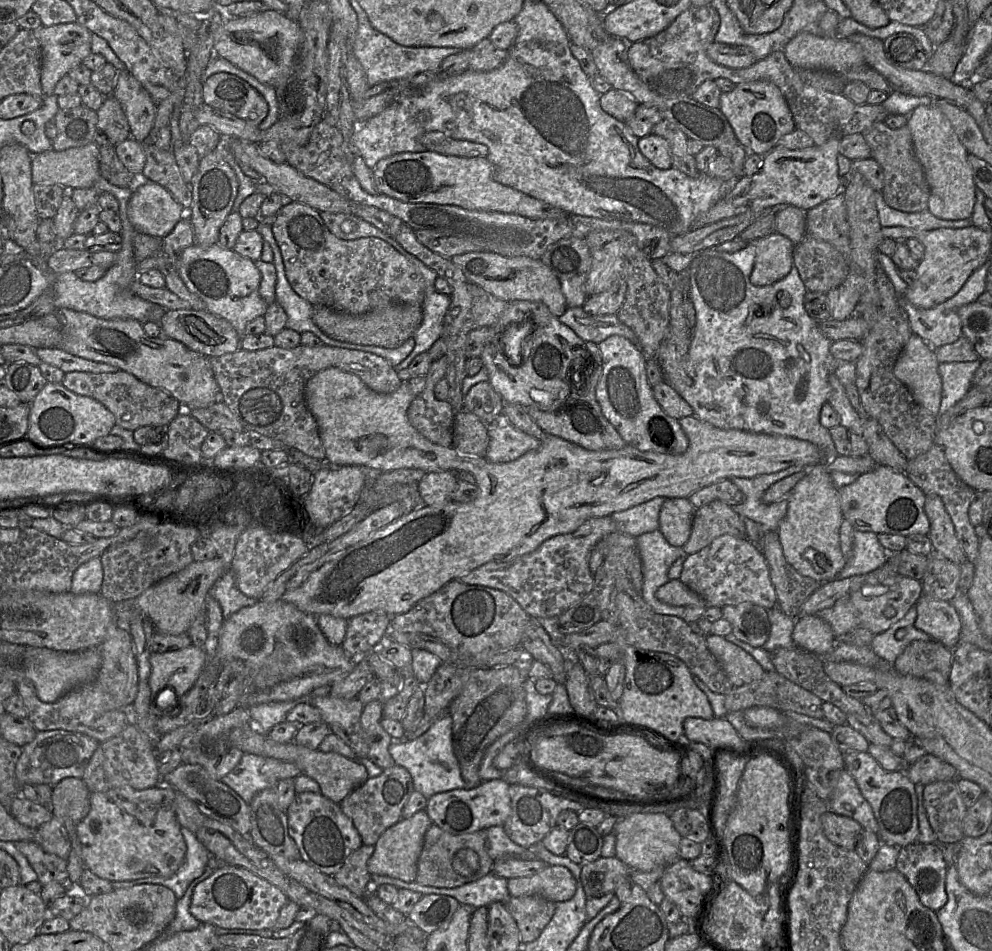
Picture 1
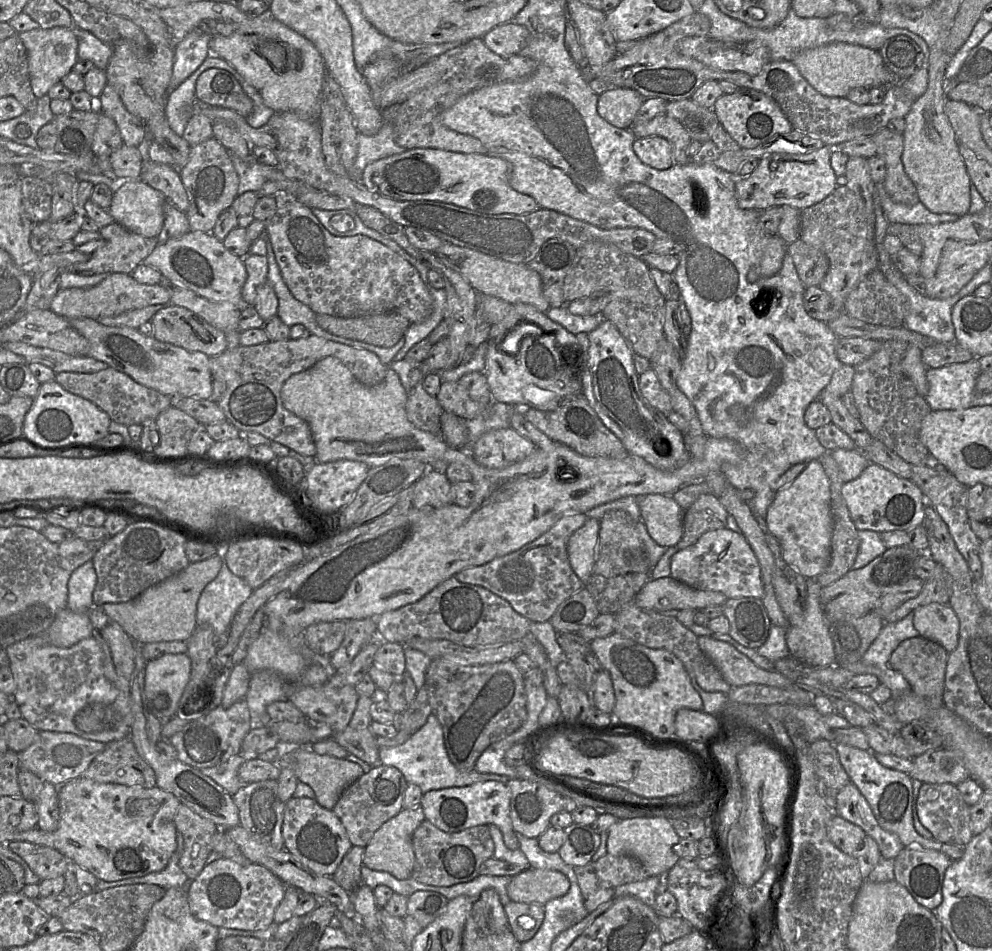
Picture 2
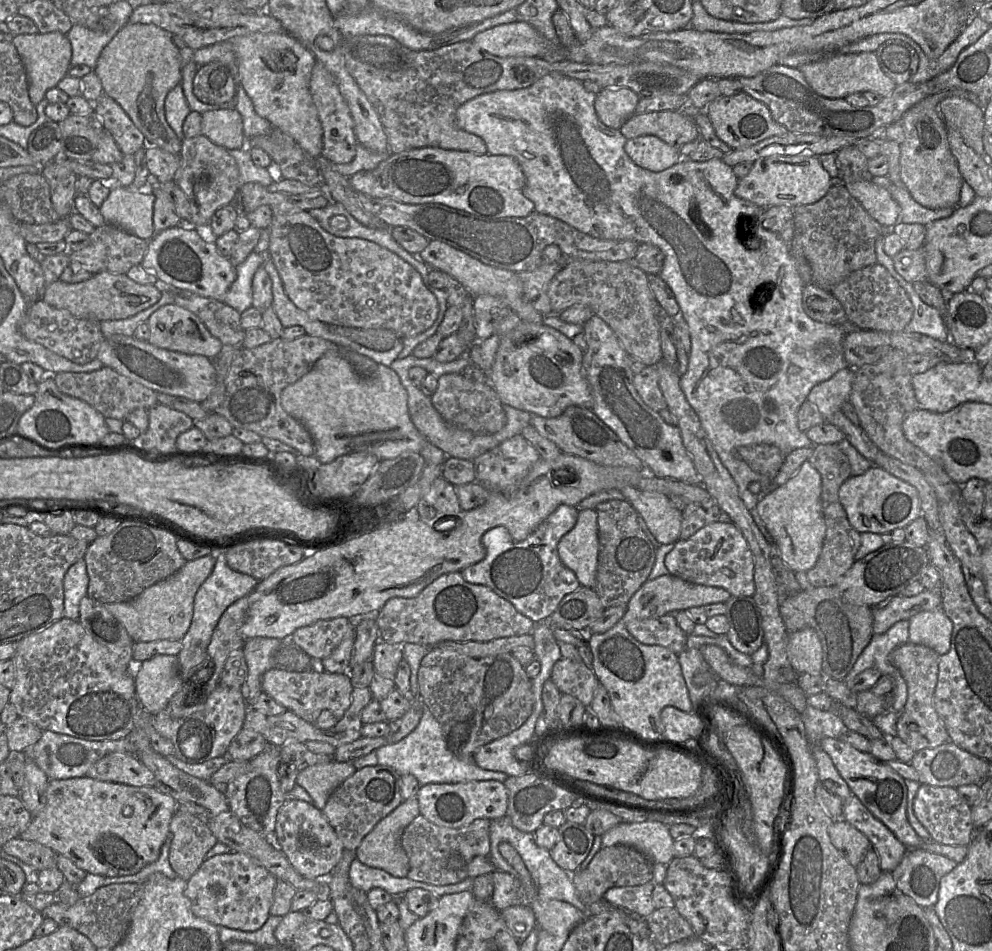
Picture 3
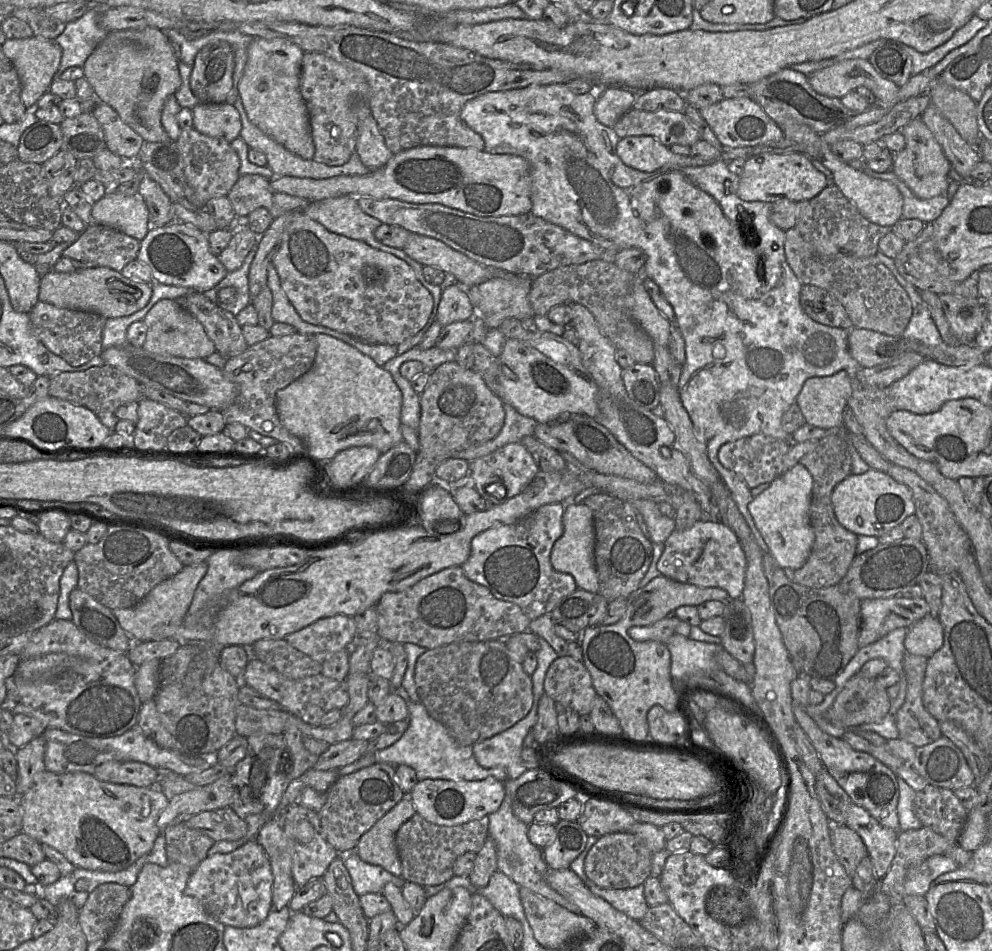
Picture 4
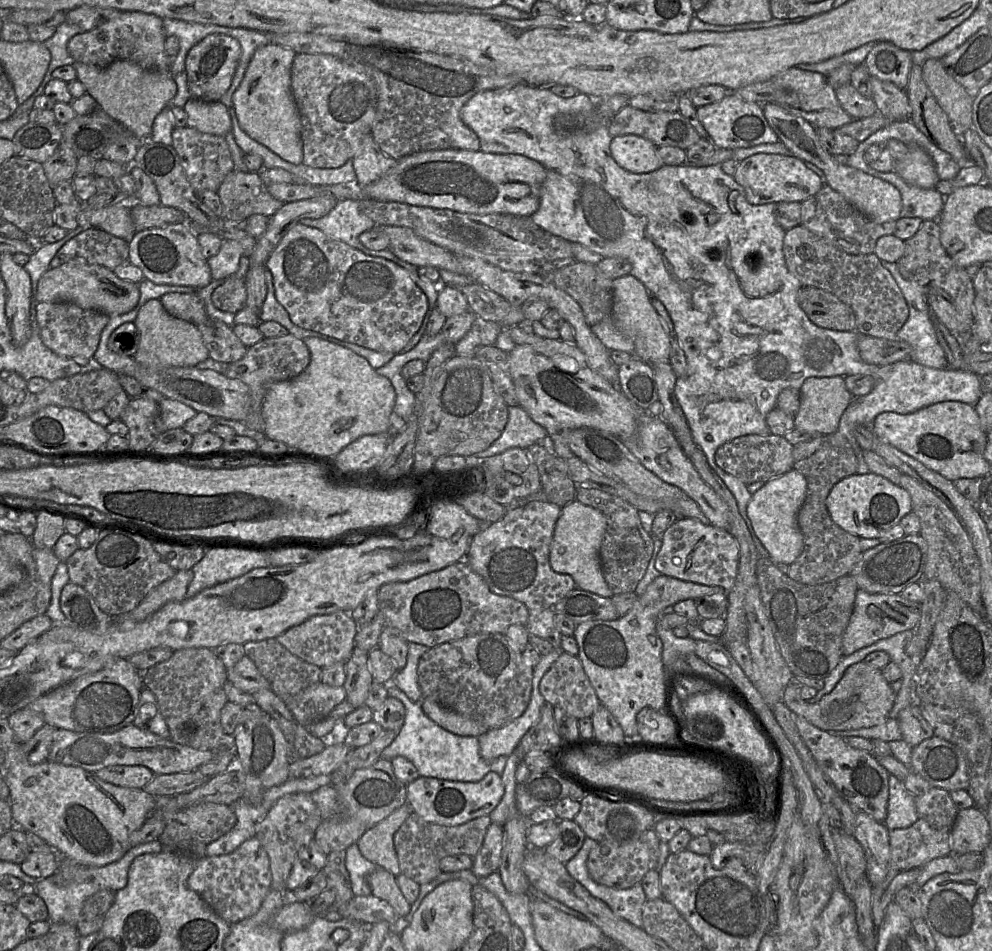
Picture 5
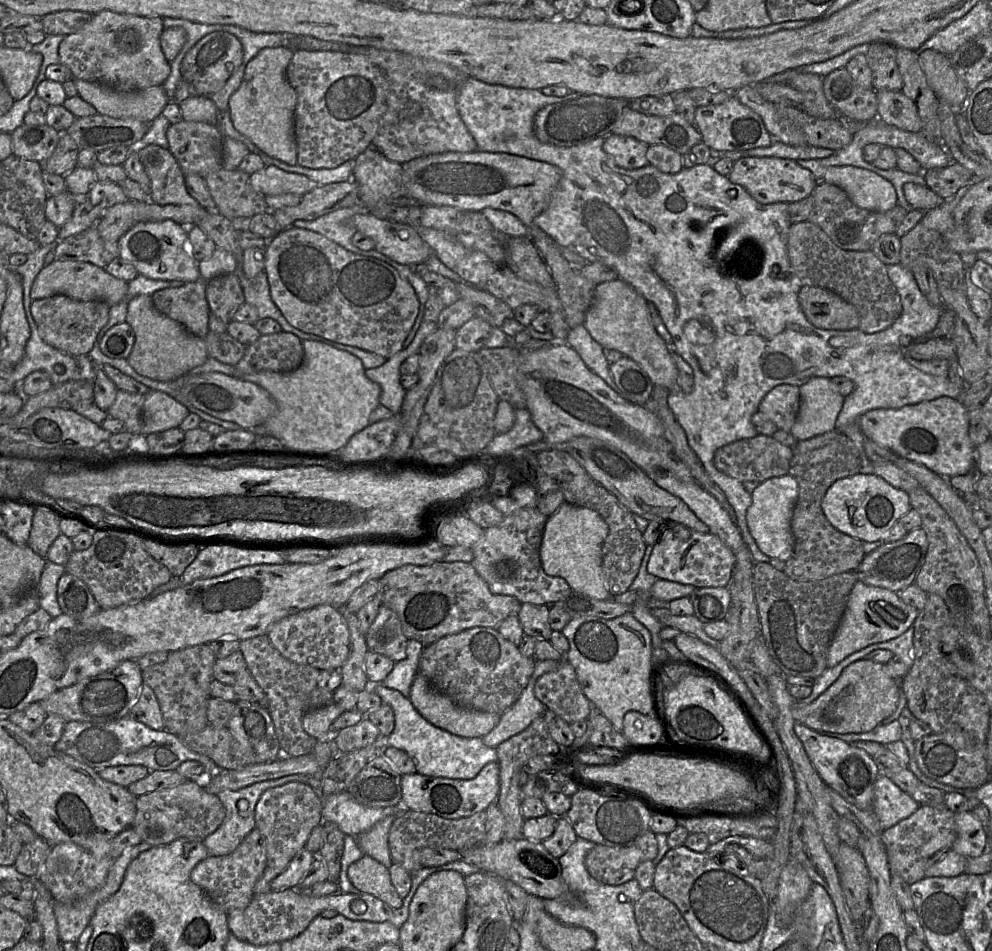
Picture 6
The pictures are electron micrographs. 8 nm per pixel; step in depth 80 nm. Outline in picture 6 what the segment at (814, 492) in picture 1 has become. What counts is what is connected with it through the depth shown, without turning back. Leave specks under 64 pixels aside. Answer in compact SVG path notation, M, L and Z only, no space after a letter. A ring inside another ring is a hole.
M790 474L770 478L760 483L751 495L752 503L746 519L752 537L764 554L786 562L794 552L791 519L799 495L797 480Z

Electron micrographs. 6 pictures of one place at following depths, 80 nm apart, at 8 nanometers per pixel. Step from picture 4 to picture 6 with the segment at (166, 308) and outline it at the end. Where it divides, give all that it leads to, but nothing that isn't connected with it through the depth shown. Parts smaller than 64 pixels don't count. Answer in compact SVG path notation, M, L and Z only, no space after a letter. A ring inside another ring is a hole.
M141 294L129 301L125 323L128 323L135 333L135 343L127 361L142 376L163 382L172 381L204 364L208 359L204 339L189 333L183 325L159 312L151 296Z

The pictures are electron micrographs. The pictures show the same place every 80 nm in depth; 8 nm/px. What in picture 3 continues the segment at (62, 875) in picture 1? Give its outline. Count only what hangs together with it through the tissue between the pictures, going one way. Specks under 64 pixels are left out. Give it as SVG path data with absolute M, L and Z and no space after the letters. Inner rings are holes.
M18 837L9 840L1 849L7 854L19 858L36 871L57 867L58 854L51 848L35 841Z

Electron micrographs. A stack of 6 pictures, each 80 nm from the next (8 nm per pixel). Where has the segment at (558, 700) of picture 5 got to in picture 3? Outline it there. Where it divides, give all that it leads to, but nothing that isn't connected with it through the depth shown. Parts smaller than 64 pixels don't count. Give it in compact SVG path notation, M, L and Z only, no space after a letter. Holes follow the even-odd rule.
M567 658L558 660L552 669L550 679L561 694L569 694L580 700L589 708L599 681L593 672L583 662Z

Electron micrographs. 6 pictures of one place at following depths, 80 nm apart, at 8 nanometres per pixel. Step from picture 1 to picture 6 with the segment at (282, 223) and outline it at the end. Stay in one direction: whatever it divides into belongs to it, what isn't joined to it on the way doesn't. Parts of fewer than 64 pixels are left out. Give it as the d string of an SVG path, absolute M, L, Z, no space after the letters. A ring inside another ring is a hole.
M290 227L269 240L265 248L264 272L273 302L293 327L386 359L403 349L419 313L420 302L414 288L395 268L373 257L350 252L311 230Z

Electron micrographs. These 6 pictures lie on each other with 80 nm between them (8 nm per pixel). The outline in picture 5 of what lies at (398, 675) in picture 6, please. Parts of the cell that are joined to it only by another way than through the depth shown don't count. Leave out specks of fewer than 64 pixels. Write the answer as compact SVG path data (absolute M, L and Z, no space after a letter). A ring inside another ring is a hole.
M409 642L407 663L402 670L397 671L391 681L391 684L401 689L415 703L423 698L417 676L418 663L423 653L428 650L429 647L425 645Z

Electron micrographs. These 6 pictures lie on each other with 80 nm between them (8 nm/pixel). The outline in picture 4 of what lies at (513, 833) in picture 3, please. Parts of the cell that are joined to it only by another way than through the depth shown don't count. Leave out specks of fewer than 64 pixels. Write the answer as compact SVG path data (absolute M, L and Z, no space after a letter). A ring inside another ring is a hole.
M510 795L505 797L499 809L488 815L489 836L497 848L498 871L507 875L520 887L530 889L540 897L552 900L559 905L581 914L578 906L570 902L564 896L552 889L546 880L546 873L549 869L543 857L542 849L532 844L528 838L528 825L520 821L512 811Z

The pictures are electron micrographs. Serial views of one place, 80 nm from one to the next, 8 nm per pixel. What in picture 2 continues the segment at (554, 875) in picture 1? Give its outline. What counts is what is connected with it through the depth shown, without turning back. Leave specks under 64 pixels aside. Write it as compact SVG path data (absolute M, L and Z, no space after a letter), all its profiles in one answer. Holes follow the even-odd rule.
M530 867L510 879L507 894L513 902L544 905L565 895L569 888L570 881L563 873Z

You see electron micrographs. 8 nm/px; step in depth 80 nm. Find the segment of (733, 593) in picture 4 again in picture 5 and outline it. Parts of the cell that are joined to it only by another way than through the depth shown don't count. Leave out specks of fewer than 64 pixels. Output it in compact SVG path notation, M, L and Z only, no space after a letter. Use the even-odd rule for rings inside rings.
M679 518L661 536L662 547L655 568L662 575L706 586L719 586L729 592L739 565L739 546L727 530L704 524L698 519Z

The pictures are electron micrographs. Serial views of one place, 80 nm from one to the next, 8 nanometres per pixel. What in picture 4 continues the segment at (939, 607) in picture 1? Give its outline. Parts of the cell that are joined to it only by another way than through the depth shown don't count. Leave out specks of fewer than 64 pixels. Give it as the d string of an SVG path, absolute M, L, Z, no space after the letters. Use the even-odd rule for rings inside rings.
M924 616L908 627L906 653L929 658L943 645L943 627L938 617Z

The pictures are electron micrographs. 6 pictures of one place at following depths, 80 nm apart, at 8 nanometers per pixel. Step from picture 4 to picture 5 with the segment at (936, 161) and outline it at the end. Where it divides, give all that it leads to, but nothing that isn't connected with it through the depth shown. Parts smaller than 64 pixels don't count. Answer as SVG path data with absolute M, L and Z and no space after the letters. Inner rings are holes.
M909 145L907 154L897 160L894 171L908 184L933 189L939 182L932 158L919 146Z

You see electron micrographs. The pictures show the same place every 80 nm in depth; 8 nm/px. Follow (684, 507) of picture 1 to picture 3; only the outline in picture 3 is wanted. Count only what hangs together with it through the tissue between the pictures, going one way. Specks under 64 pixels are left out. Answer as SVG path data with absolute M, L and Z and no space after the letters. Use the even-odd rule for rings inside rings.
M624 487L619 491L643 517L651 534L660 544L679 540L682 511L673 506L669 497L657 492L640 491L634 487Z

